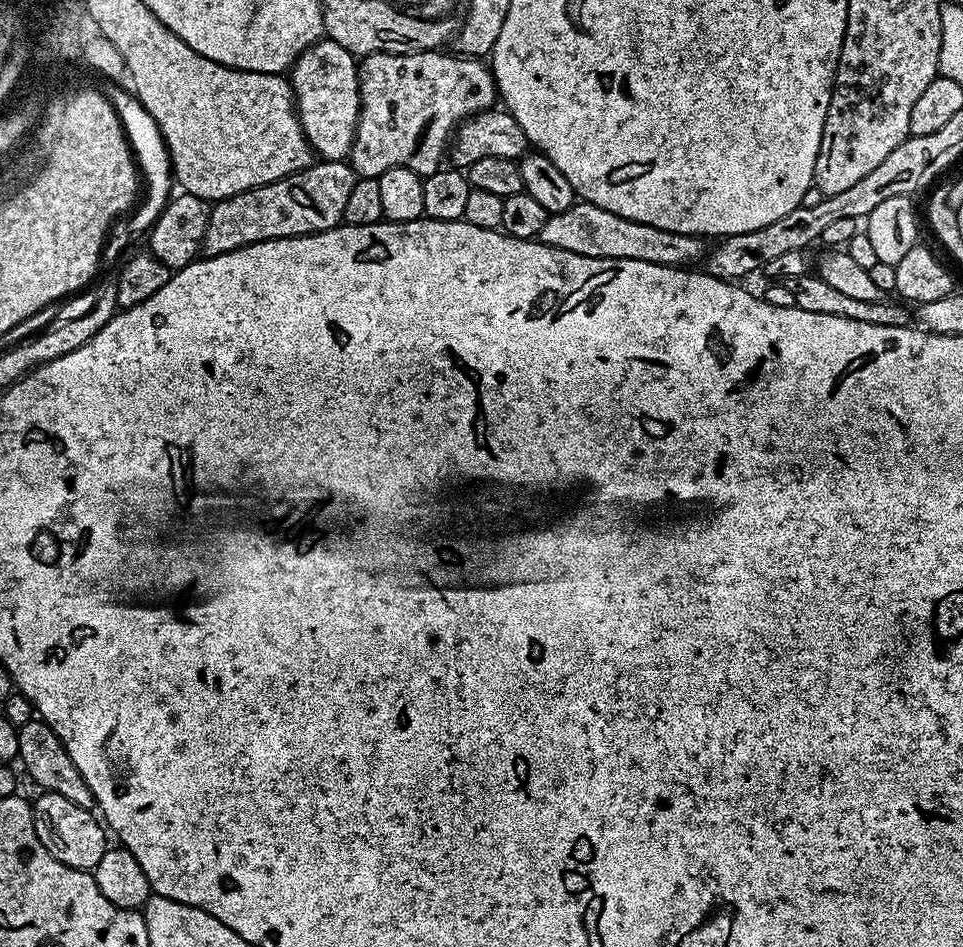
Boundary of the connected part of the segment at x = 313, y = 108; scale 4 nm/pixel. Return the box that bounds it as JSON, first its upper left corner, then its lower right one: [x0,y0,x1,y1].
[290,38,360,161]

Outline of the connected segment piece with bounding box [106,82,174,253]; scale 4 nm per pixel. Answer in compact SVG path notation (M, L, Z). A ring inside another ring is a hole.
M116 82L109 83L108 86L106 95L109 102L112 103L112 109L118 114L125 136L128 137L128 147L131 148L132 155L138 165L138 172L142 177L143 187L144 184L148 187L145 192L143 189L142 199L135 205L131 215L127 217L129 225L124 224L125 222L120 222L113 227L106 241L106 248L110 253L111 251L118 251L123 246L124 240L131 238L132 228L151 229L160 216L160 211L164 209L165 204L170 199L170 193L173 191L171 188L174 188L174 177L172 175L172 159L168 157L168 148L164 145L160 127L154 122L154 118L150 118L150 114L142 106L140 99L129 91L127 87L125 87L126 89L119 88L121 85Z

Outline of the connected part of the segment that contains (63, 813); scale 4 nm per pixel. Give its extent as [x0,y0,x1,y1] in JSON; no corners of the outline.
[32,791,110,870]

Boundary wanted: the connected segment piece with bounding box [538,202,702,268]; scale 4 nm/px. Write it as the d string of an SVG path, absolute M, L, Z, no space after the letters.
M574 202L566 210L551 213L538 239L546 246L570 250L570 254L582 254L590 258L630 258L638 262L665 264L671 268L690 266L694 260L701 259L701 237L658 230L658 226L646 226L583 202Z

